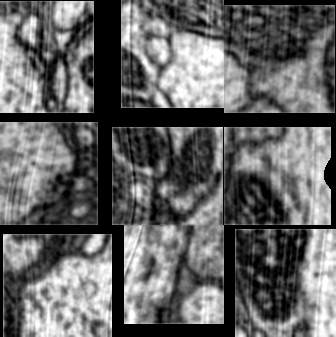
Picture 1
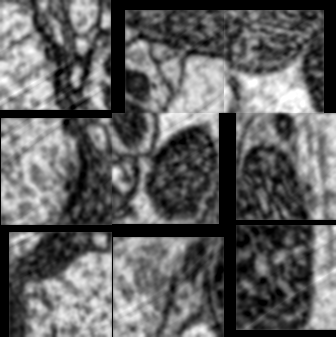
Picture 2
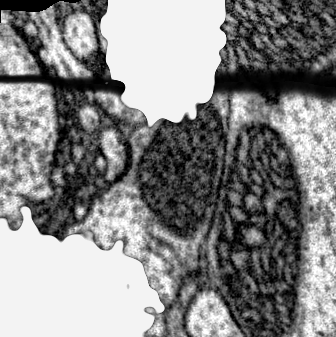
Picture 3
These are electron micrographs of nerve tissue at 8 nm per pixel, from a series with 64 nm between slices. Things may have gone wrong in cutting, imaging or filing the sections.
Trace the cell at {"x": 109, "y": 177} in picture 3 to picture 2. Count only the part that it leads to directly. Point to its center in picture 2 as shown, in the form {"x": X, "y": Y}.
{"x": 122, "y": 177}

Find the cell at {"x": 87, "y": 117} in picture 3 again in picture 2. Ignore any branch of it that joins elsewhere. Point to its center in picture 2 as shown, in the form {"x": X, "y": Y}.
{"x": 98, "y": 135}

